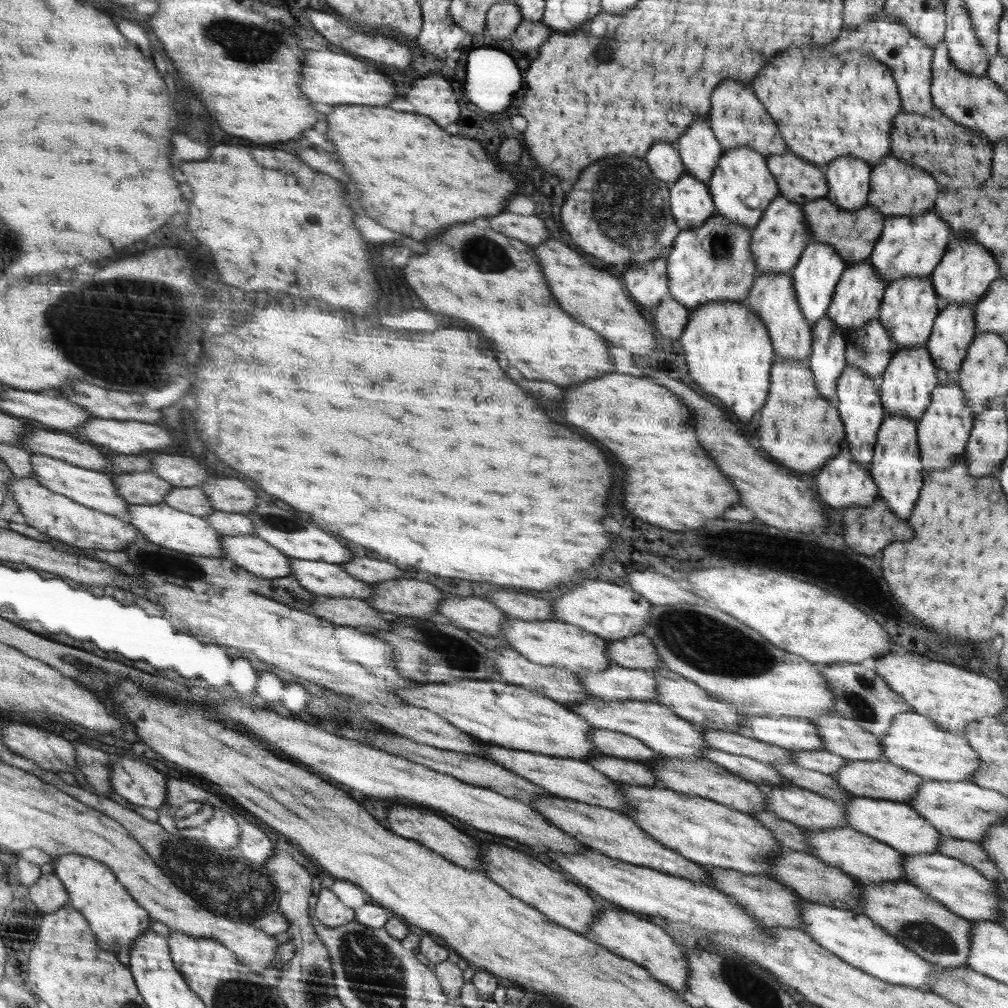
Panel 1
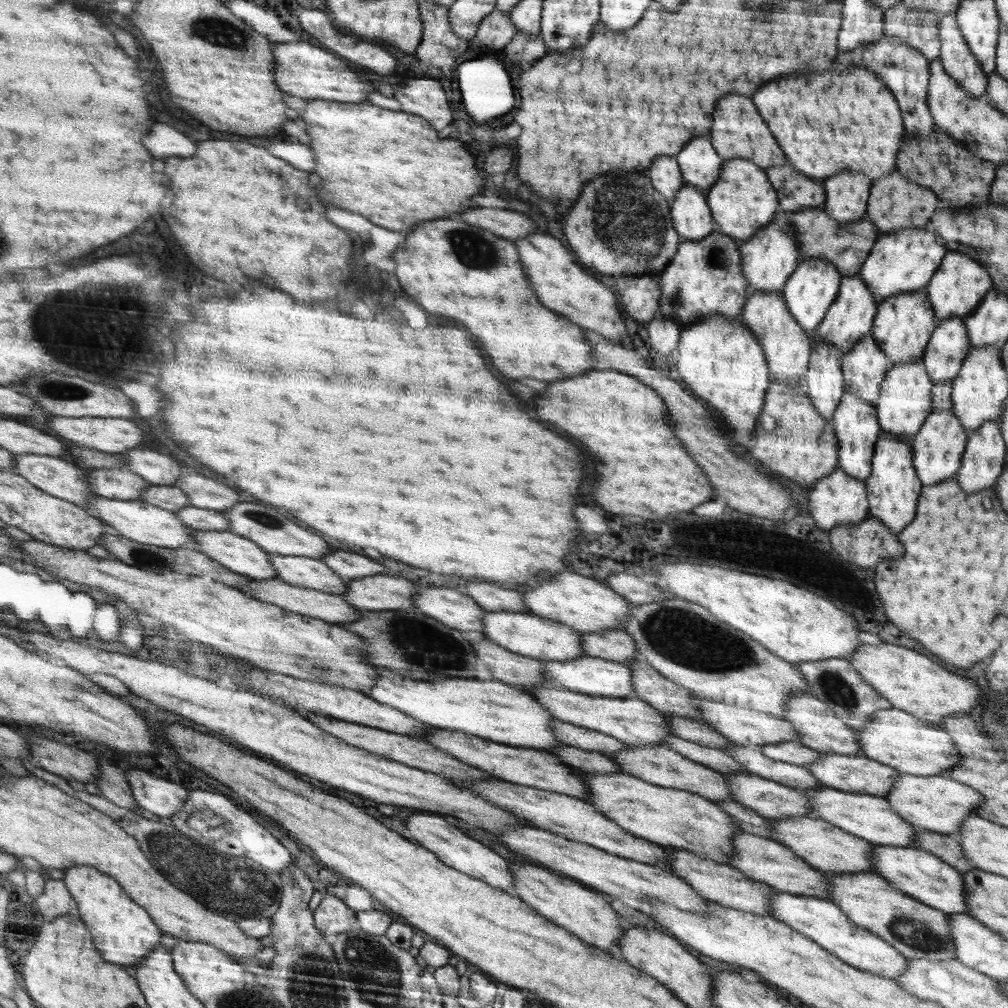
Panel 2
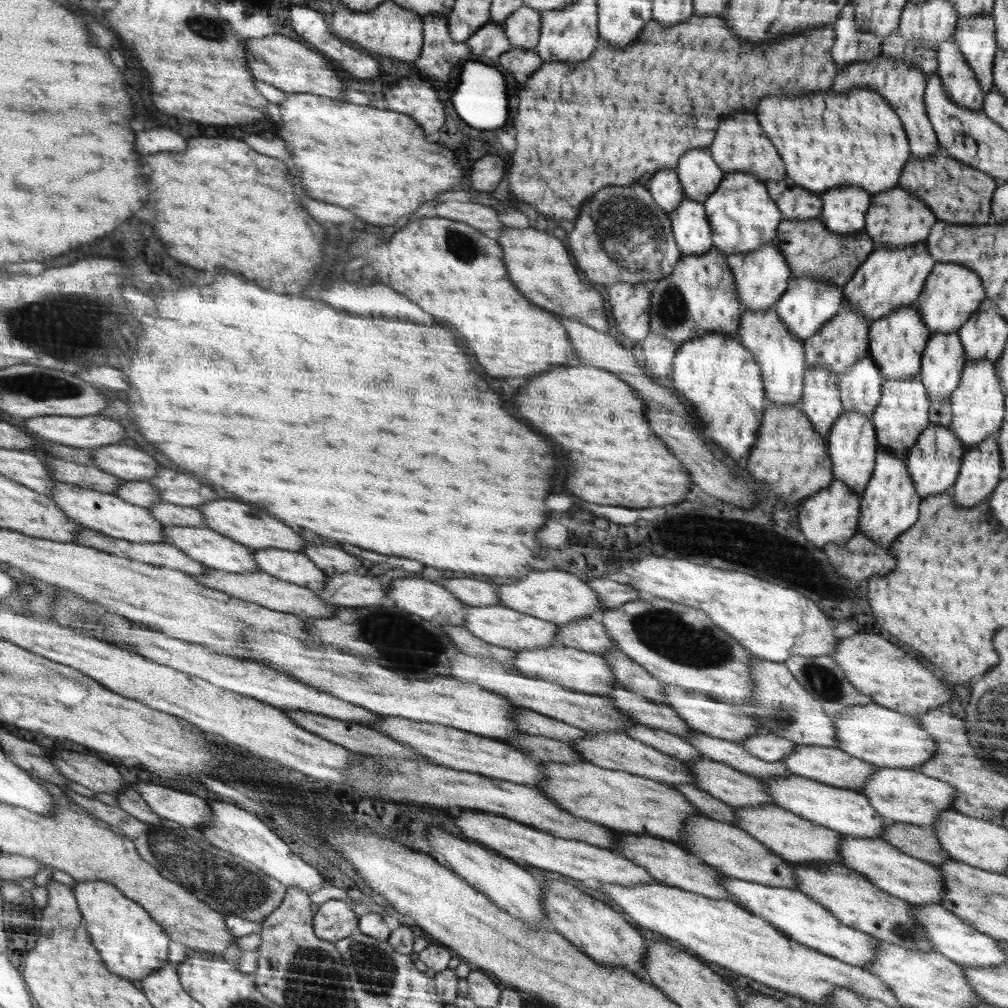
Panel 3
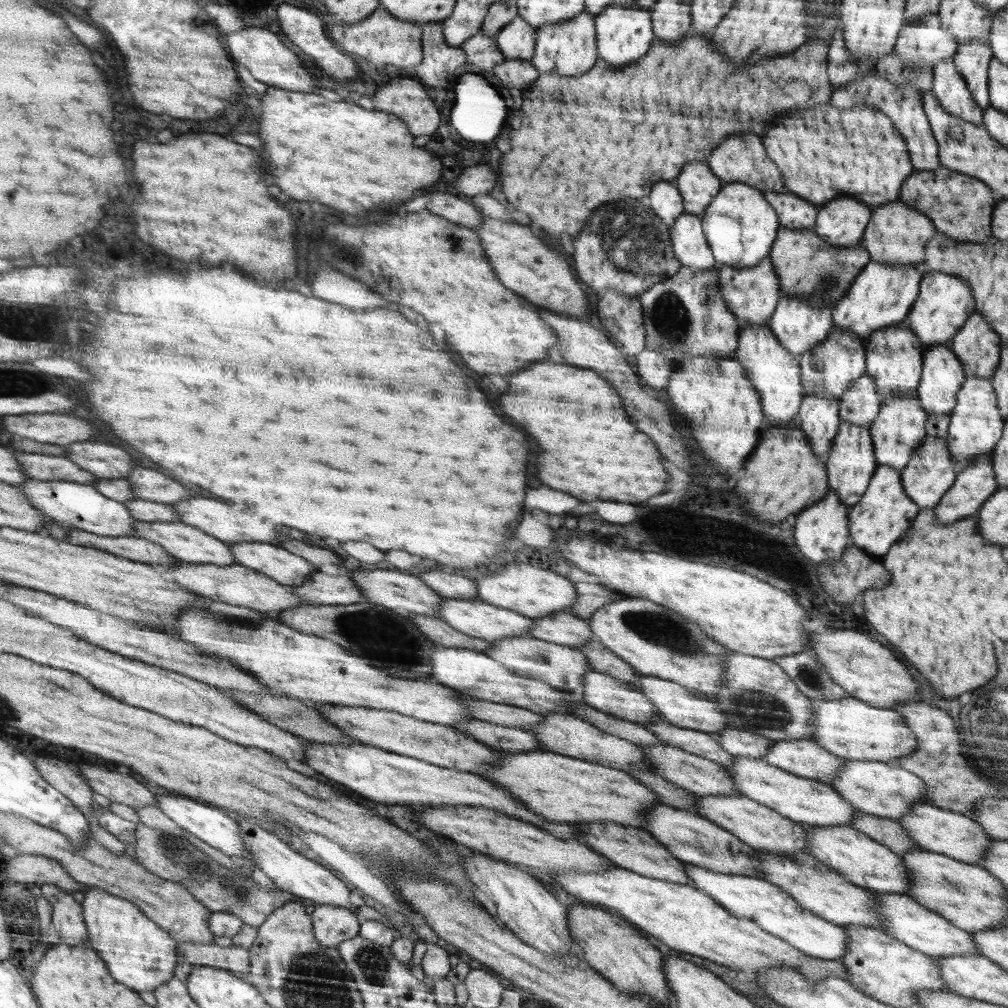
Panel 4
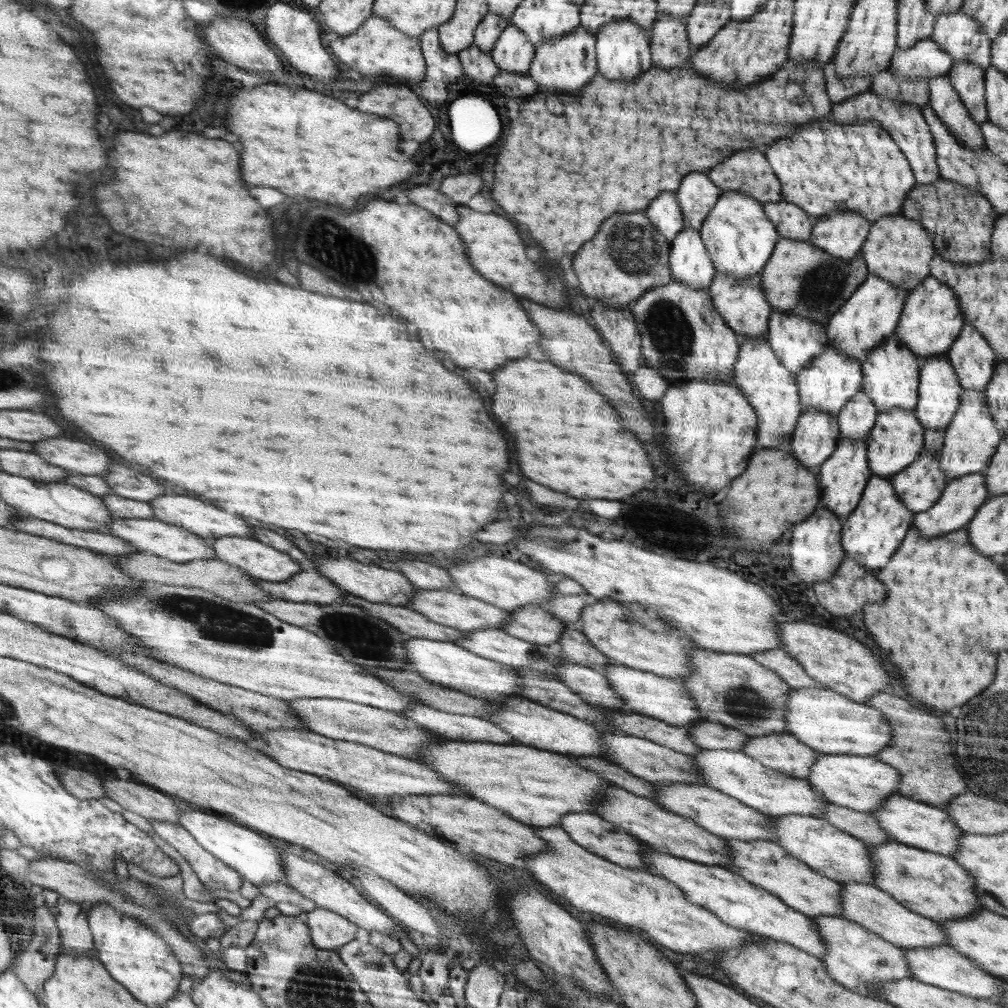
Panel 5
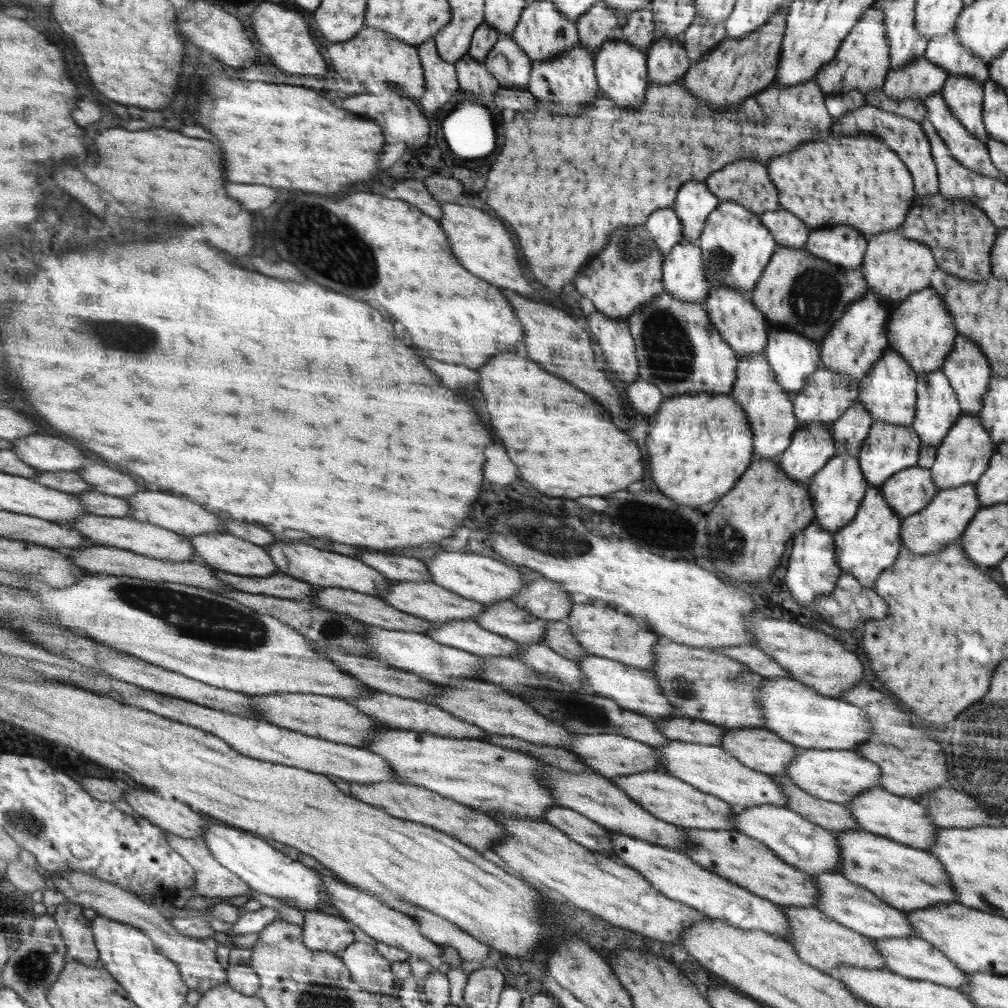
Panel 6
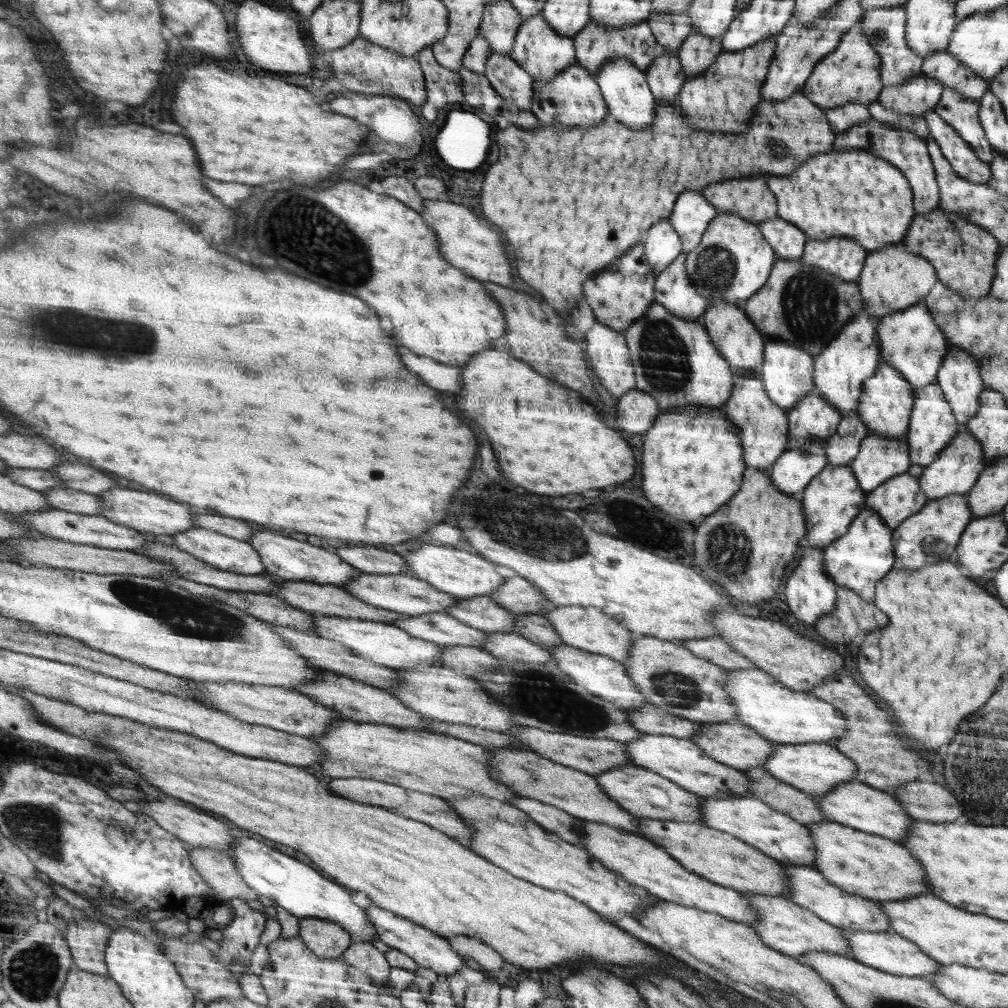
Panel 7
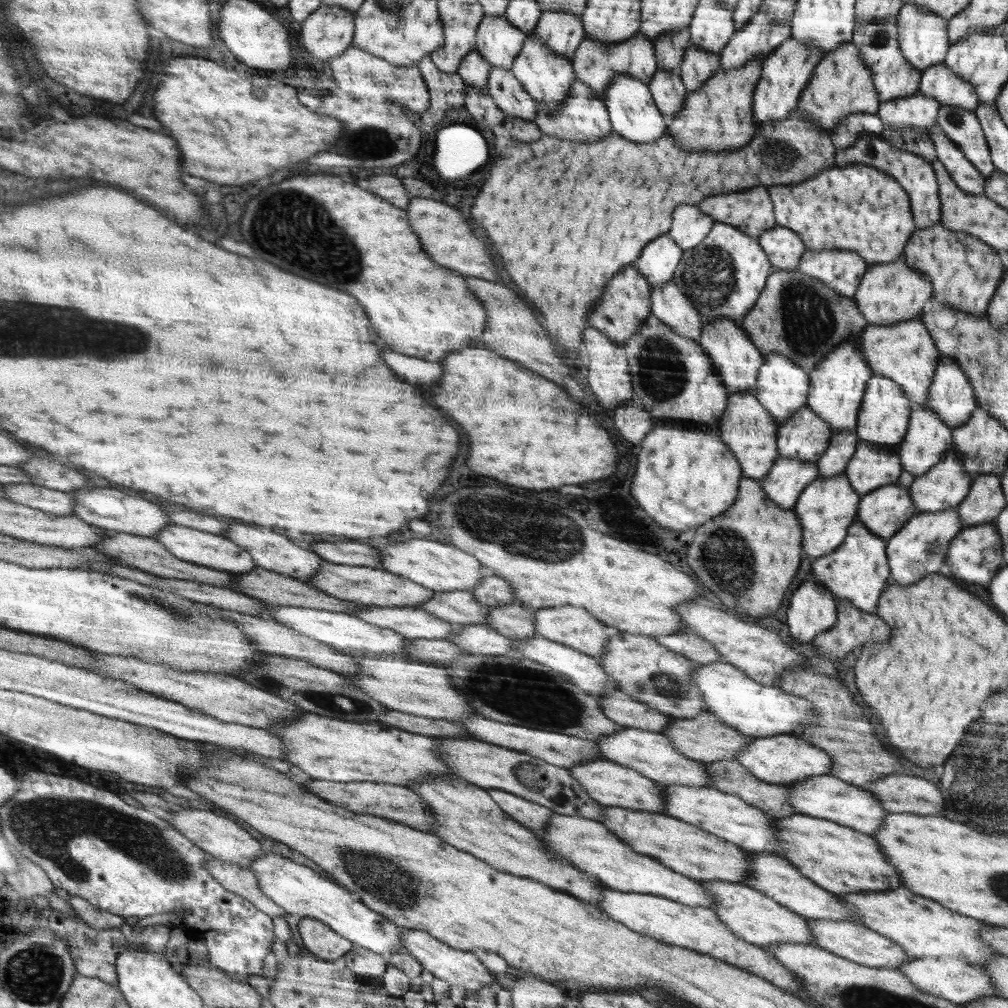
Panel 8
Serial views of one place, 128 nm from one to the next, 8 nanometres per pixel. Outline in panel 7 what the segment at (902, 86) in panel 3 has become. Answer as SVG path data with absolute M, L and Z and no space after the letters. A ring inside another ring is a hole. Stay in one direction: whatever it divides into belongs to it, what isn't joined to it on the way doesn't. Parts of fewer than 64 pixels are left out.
M870 117L859 122L842 136L838 134L838 150L840 148L858 148L858 150L874 150L878 158L886 158L888 162L894 162L894 166L902 166L902 172L906 172L911 186L914 186L913 206L917 214L924 214L937 209L940 204L939 186L935 177L932 156L928 152L928 146L922 142L918 135L904 130L902 127L893 127L878 119Z

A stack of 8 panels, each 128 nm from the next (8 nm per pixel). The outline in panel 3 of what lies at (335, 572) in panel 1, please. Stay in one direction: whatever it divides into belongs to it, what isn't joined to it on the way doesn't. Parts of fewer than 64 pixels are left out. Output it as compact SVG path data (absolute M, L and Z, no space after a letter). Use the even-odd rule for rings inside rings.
M276 548L252 549L260 570L277 579L318 591L326 586L324 572L302 552Z

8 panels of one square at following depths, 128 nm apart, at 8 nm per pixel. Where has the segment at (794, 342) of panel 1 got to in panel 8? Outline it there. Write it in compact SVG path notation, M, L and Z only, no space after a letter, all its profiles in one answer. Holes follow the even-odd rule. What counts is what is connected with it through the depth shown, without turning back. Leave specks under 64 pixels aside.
M748 391L735 394L734 398L729 398L725 416L715 429L718 436L726 444L730 444L730 450L736 454L735 457L738 458L741 469L748 478L761 479L768 476L779 456L778 430L780 425L764 409L762 402L754 394Z

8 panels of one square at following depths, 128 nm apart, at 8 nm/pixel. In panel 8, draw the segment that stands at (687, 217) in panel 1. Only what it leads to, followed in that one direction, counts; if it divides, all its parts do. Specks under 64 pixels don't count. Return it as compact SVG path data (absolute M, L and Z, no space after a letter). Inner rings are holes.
M673 279L665 282L662 286L652 287L652 316L657 316L663 323L666 323L666 326L669 326L679 335L695 341L700 338L701 329L704 327L702 314L699 314L699 310L690 298L678 288Z

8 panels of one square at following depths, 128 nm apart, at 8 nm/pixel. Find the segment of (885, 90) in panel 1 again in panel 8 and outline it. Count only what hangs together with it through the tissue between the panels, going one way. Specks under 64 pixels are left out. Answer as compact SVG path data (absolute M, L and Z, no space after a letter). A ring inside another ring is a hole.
M864 164L842 168L832 166L797 185L778 185L768 189L777 224L796 231L804 240L808 251L854 250L864 258L868 267L870 264L886 264L896 261L896 258L904 254L906 242L909 242L909 238L918 229L914 228L916 220L912 220L909 194L904 192L900 182Z

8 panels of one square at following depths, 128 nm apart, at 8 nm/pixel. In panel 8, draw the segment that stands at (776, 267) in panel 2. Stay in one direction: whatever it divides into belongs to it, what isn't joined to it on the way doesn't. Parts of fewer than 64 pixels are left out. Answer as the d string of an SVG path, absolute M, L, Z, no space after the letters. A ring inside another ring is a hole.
M724 317L706 322L701 329L698 344L706 350L714 369L722 378L730 394L750 392L750 388L756 384L758 370L761 370L760 366L765 362L762 362L758 346L754 344L750 334L739 325L739 322Z

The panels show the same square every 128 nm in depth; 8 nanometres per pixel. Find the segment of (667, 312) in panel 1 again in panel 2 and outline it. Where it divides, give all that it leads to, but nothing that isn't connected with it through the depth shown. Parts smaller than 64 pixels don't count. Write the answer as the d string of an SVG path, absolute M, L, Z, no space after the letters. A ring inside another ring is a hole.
M654 318L648 324L648 336L652 345L652 352L660 356L668 356L676 353L679 345L682 327L672 319Z

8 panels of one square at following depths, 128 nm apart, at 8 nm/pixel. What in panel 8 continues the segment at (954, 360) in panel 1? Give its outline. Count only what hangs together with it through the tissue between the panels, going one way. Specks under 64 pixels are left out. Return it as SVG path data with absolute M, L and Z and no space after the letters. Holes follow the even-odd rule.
M924 403L915 404L910 417L909 432L905 434L902 446L898 449L903 470L911 472L915 478L928 473L934 465L945 460L946 453L953 446L953 429L950 428L934 410L930 410Z

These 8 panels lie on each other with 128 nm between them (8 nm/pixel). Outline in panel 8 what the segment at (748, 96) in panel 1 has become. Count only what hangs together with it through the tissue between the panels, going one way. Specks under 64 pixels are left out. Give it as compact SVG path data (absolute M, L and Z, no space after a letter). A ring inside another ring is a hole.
M755 186L736 194L712 196L697 205L715 222L730 223L747 235L759 237L777 225L769 189Z

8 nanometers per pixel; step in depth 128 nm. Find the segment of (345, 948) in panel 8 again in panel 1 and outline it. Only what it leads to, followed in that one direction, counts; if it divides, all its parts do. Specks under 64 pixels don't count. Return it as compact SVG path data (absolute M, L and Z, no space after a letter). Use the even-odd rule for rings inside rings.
M322 888L318 893L318 904L314 908L314 917L327 927L342 926L352 922L354 910L344 903L328 888Z

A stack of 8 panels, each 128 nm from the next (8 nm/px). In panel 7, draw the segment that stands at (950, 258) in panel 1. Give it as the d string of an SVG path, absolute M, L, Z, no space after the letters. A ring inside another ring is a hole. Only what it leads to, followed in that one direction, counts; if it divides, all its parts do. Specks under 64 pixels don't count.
M923 300L908 309L880 318L878 338L881 340L880 363L895 366L908 382L919 388L936 382L937 373L948 355L949 343Z

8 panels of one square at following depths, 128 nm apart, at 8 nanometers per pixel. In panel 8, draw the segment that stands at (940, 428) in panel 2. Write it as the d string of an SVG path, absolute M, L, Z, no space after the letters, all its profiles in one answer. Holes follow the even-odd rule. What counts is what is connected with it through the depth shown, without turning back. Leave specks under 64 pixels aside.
M896 482L862 497L856 520L888 542L908 524L916 509L909 488Z

